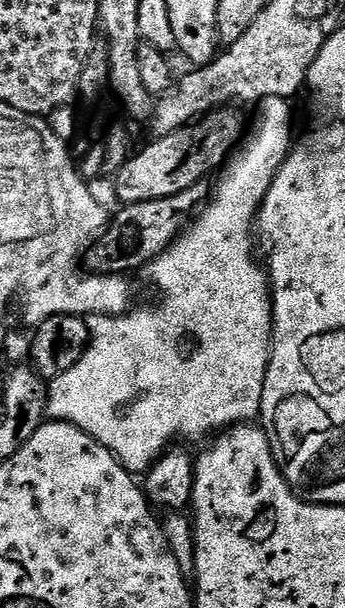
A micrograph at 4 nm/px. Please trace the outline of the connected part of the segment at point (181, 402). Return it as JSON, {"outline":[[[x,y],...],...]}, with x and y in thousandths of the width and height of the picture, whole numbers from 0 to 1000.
{"outline":[[[771,161],[759,166],[745,176],[748,202],[739,204],[736,215],[725,222],[722,219],[710,222],[716,227],[701,247],[681,245],[664,255],[641,281],[646,286],[632,293],[632,313],[626,306],[614,324],[583,340],[580,350],[530,378],[525,388],[458,426],[435,433],[429,439],[435,461],[470,482],[470,498],[461,503],[412,503],[403,510],[388,507],[362,516],[270,518],[258,525],[261,571],[241,579],[238,590],[217,602],[194,600],[180,613],[142,630],[133,658],[136,683],[159,694],[194,694],[255,711],[255,717],[301,730],[301,737],[313,737],[342,752],[342,762],[391,783],[420,781],[455,753],[475,742],[496,738],[499,730],[513,729],[519,722],[586,720],[594,714],[620,717],[670,701],[733,696],[757,683],[765,625],[783,604],[783,571],[794,561],[794,487],[780,449],[765,442],[762,433],[759,438],[748,433],[748,424],[736,419],[736,391],[742,398],[742,360],[748,347],[759,342],[759,331],[783,304],[794,301],[794,291],[858,227],[852,188],[841,183],[841,174],[843,169],[826,161]]]}

